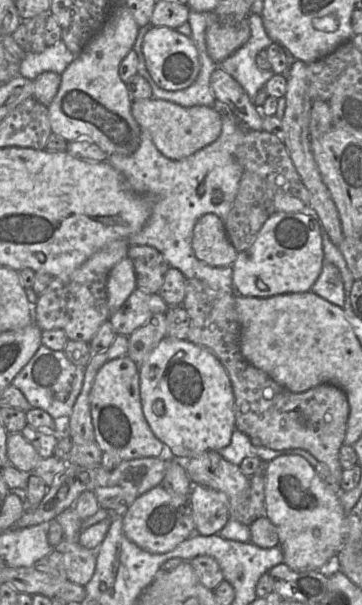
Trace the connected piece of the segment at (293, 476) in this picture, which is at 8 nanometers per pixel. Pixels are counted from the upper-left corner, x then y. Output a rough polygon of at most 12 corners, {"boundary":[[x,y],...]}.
{"boundary":[[302,456],[265,464],[283,562],[318,571],[346,514]]}

